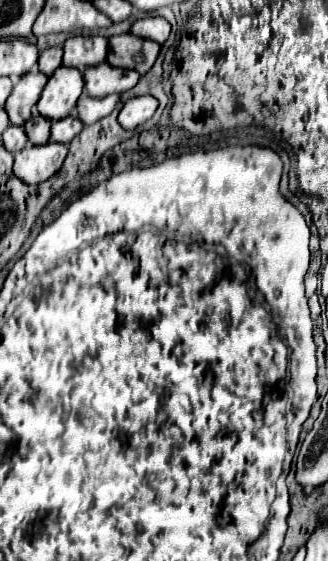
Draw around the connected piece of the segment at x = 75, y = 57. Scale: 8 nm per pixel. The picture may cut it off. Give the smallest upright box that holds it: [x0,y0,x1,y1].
[64,36,108,74]

